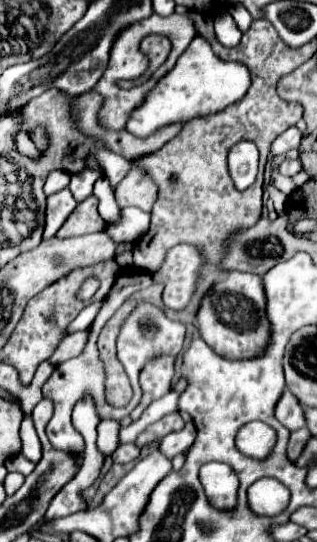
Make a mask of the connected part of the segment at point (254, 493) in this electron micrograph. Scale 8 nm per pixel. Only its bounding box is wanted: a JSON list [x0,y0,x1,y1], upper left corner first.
[249,478,289,516]

